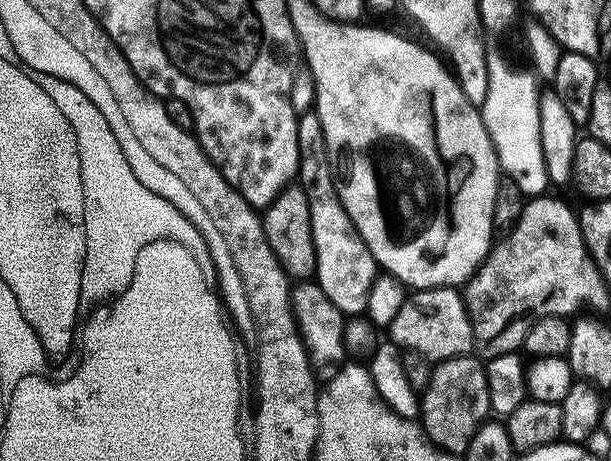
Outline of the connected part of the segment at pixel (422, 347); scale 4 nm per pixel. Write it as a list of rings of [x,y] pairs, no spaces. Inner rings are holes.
[[[447,286],[414,290],[387,326],[387,333],[399,348],[415,349],[430,361],[455,358],[474,350],[473,330],[462,292]]]

